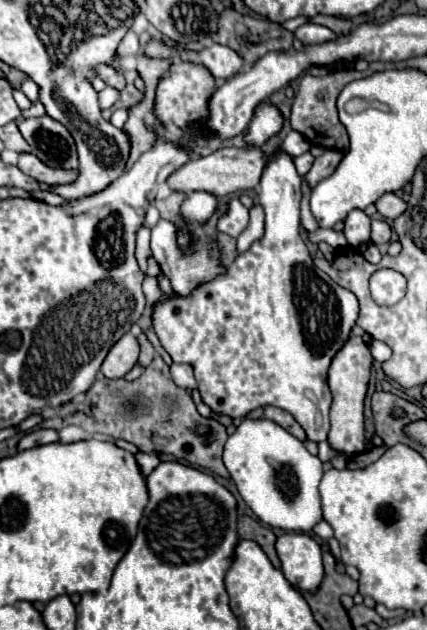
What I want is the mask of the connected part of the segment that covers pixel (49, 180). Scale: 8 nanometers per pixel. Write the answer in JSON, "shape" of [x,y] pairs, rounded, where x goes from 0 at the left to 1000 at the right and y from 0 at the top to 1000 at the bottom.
{"shape":[[[47,241],[42,244],[42,260],[37,260],[61,279],[80,283],[94,292],[159,292],[169,286],[178,286],[178,270],[169,273],[141,273],[131,267],[112,267],[98,254],[89,254],[80,244],[70,241]]]}

